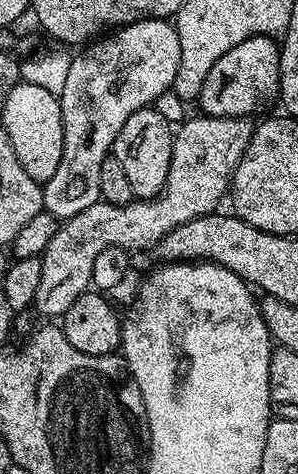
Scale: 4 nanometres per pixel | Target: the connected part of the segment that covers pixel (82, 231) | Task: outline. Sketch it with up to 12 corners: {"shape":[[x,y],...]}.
{"shape":[[249,117],[177,126],[157,197],[99,199],[59,224],[33,303],[61,319],[104,247],[157,246],[221,206]]}

